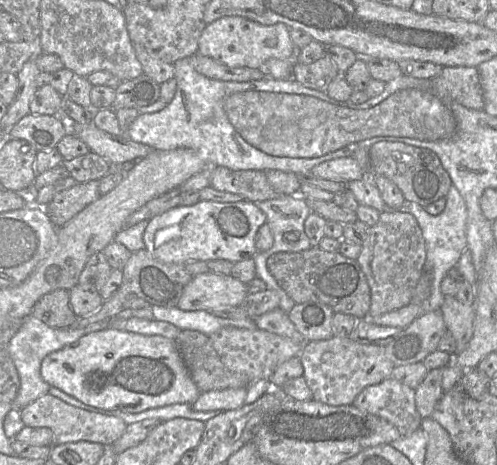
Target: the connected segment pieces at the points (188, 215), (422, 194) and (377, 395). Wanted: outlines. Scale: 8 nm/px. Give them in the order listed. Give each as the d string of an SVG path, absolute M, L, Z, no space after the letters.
M248 200L234 203L199 201L191 206L176 206L148 220L143 242L146 251L164 263L218 259L236 263L257 254L255 236L265 223L265 214Z
M381 141L369 147L368 155L371 173L381 175L395 183L406 201L425 207L445 197L452 186L449 173L443 167L437 154L430 149L401 142Z
M392 377L364 388L352 404L360 410L384 418L393 424L403 437L412 434L422 423L415 404L415 390Z

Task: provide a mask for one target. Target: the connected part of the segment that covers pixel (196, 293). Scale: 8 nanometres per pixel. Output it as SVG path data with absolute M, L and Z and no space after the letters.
M209 271L197 275L184 287L177 308L210 311L216 307L240 306L247 295L246 284L232 275Z

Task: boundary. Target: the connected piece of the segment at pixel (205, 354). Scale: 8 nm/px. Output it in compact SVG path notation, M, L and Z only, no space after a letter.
M181 330L174 341L201 392L248 388L252 383L246 374L231 371L224 365L208 335L195 330Z

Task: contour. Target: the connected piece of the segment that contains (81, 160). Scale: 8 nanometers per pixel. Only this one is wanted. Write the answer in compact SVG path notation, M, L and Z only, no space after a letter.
M89 151L72 159L64 159L62 165L77 183L99 181L109 173L110 163L103 157Z

